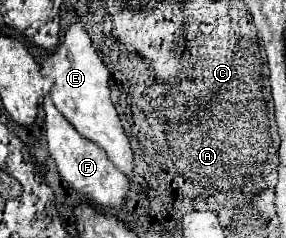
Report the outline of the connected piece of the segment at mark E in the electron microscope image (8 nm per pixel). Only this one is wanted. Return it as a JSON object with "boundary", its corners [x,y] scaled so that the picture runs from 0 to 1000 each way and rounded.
{"boundary":[[[252,101],[252,109],[231,126],[231,151],[224,151],[217,176],[203,185],[196,218],[175,227],[175,235],[161,235],[140,277],[147,277],[147,311],[168,319],[168,328],[189,345],[175,403],[182,403],[189,445],[217,471],[217,487],[224,487],[294,580],[308,580],[308,588],[322,588],[329,605],[343,605],[350,622],[364,622],[364,639],[378,647],[385,681],[392,681],[434,739],[462,748],[462,723],[469,723],[469,630],[462,630],[462,613],[455,613],[455,580],[441,571],[441,555],[434,555],[434,538],[427,538],[427,521],[420,521],[413,462],[406,462],[406,445],[399,445],[392,420],[385,420],[385,370],[378,370],[385,303],[378,303],[378,286],[364,277],[364,261],[343,244],[343,227],[336,227],[336,210],[329,210],[329,193],[322,193],[322,176],[315,176],[301,126],[294,126],[280,101]]]}

